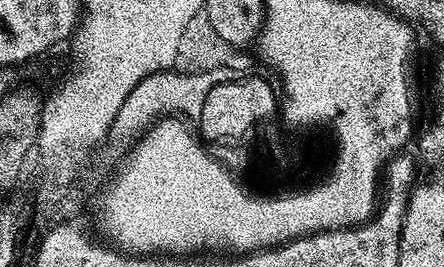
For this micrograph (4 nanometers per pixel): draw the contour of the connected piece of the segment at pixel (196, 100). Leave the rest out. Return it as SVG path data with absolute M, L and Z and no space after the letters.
M223 66L204 72L164 70L138 81L130 97L122 101L122 109L118 109L118 117L114 117L107 142L113 143L116 147L122 146L123 143L131 145L161 117L172 117L177 113L184 113L180 111L200 112L206 101L206 93L210 93L213 85L229 82L230 75L227 75L226 71Z

